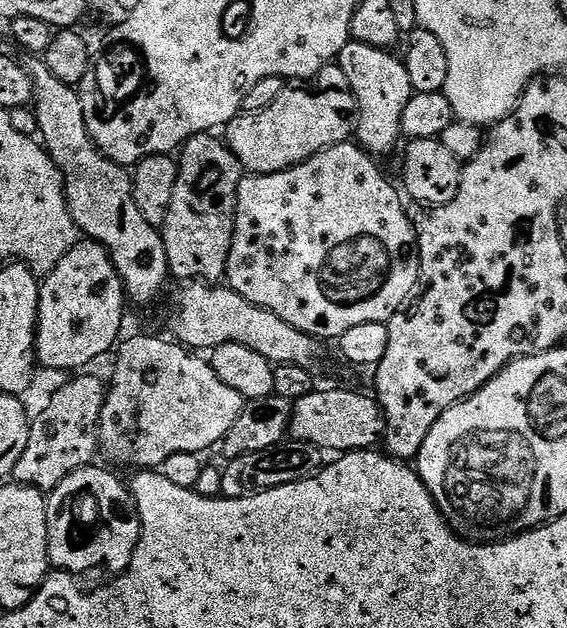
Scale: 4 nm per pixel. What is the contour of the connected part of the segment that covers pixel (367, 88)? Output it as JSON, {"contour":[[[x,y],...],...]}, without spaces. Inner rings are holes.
{"contour":[[[351,41],[337,56],[337,66],[348,76],[348,84],[358,105],[357,145],[367,154],[390,154],[402,138],[402,113],[412,96],[406,63],[390,50]]]}

